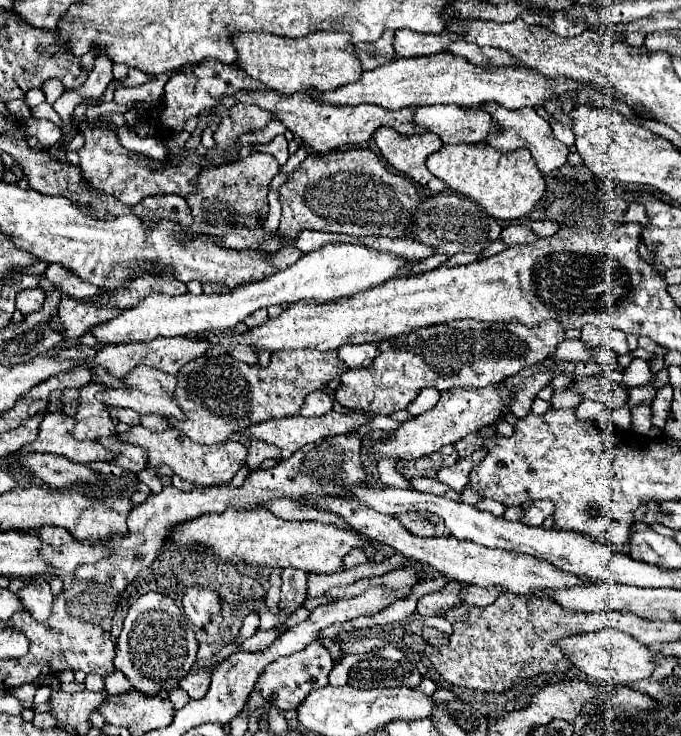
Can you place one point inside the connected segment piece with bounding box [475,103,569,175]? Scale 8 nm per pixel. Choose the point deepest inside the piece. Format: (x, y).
(523, 128)

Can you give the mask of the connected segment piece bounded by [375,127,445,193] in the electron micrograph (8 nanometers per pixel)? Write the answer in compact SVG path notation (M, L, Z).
M381 127L375 133L375 143L383 155L383 159L397 169L401 175L413 179L415 183L441 193L445 189L445 183L431 175L425 159L437 151L443 141L433 133L419 133L419 135L401 135L389 127Z

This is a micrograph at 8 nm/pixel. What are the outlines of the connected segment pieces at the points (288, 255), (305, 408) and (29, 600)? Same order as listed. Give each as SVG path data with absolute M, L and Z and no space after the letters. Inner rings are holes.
M287 245L287 247L283 247L279 253L275 253L273 255L273 263L275 263L275 267L289 267L289 265L293 265L293 263L297 263L301 259L301 251L297 251L293 245Z
M315 391L313 395L309 395L305 399L305 403L301 405L299 415L303 415L303 417L317 417L317 415L325 415L331 409L333 409L333 399L325 391Z
M45 577L27 579L25 587L17 591L17 597L23 603L23 607L29 613L33 613L33 617L37 621L45 621L51 615L53 595L51 595L51 589L49 589L49 583Z

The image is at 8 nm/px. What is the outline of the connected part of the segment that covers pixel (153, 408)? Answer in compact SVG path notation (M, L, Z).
M137 365L133 371L129 371L123 377L123 387L121 389L113 389L107 387L105 391L101 391L97 395L97 399L109 407L129 407L133 411L137 411L139 415L149 415L149 413L159 413L159 415L167 415L167 417L175 417L181 419L181 409L173 403L173 395L175 395L175 385L177 379L173 375L167 375L159 369L147 367L147 365Z

